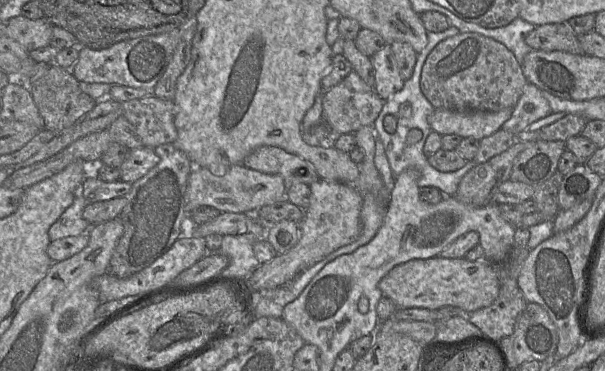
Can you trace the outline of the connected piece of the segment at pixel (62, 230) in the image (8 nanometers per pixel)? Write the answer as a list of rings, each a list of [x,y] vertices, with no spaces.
[[[80,189],[76,192],[73,203],[49,228],[50,241],[87,233],[91,227],[91,224],[83,218],[87,204]]]

